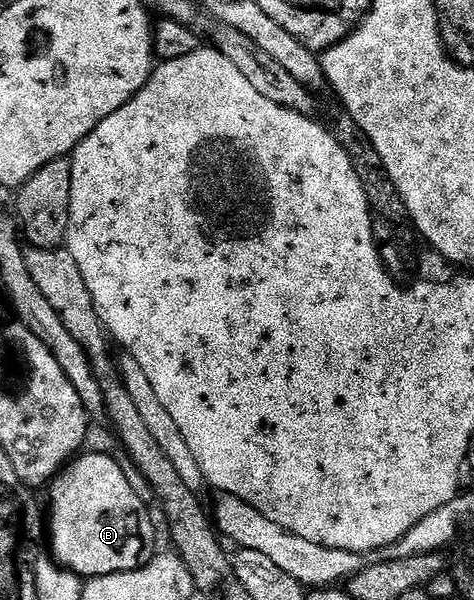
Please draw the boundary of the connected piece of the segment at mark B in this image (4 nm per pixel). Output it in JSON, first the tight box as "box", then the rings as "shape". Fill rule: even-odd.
{"box":[47,452,157,579],"shape":[[[82,452],[53,478],[47,505],[47,541],[53,544],[52,560],[82,579],[130,573],[152,561],[157,549],[157,533],[153,530],[150,506],[131,487],[123,473],[121,461],[105,453]]]}

